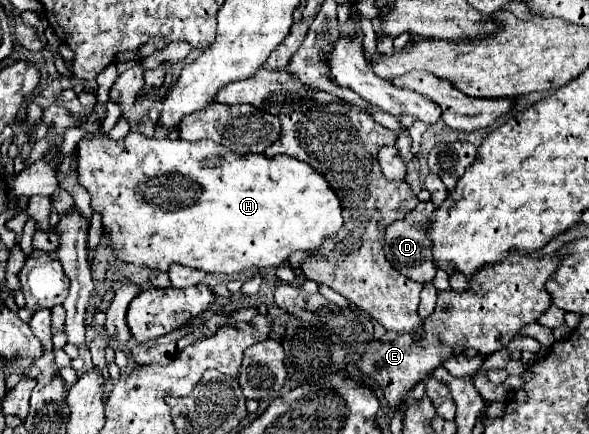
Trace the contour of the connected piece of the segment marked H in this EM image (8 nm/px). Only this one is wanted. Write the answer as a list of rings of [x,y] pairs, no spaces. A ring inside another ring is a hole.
[[[130,132],[122,140],[110,140],[106,136],[94,138],[94,140],[80,140],[76,146],[78,156],[78,182],[84,186],[92,198],[90,208],[92,212],[98,212],[102,216],[102,230],[108,234],[108,246],[114,250],[116,258],[126,264],[144,266],[158,272],[168,272],[172,264],[196,268],[202,272],[220,272],[220,274],[234,274],[242,270],[258,270],[268,266],[280,266],[288,260],[290,252],[304,250],[310,252],[322,244],[322,240],[330,234],[336,234],[338,228],[342,228],[342,208],[338,196],[330,190],[324,176],[314,172],[308,164],[302,164],[296,158],[290,156],[276,156],[274,160],[268,160],[264,154],[234,154],[226,146],[214,142],[214,140],[200,140],[200,142],[186,142],[186,140],[156,140],[148,138],[142,132]]]

